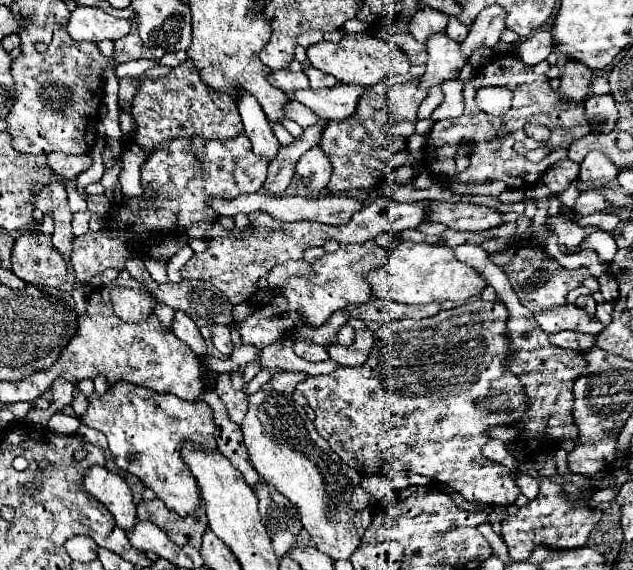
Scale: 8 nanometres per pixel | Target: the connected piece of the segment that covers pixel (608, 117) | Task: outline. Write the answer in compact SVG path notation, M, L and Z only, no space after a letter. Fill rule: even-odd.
M589 95L585 101L585 115L597 133L609 133L617 121L617 107L611 95Z

